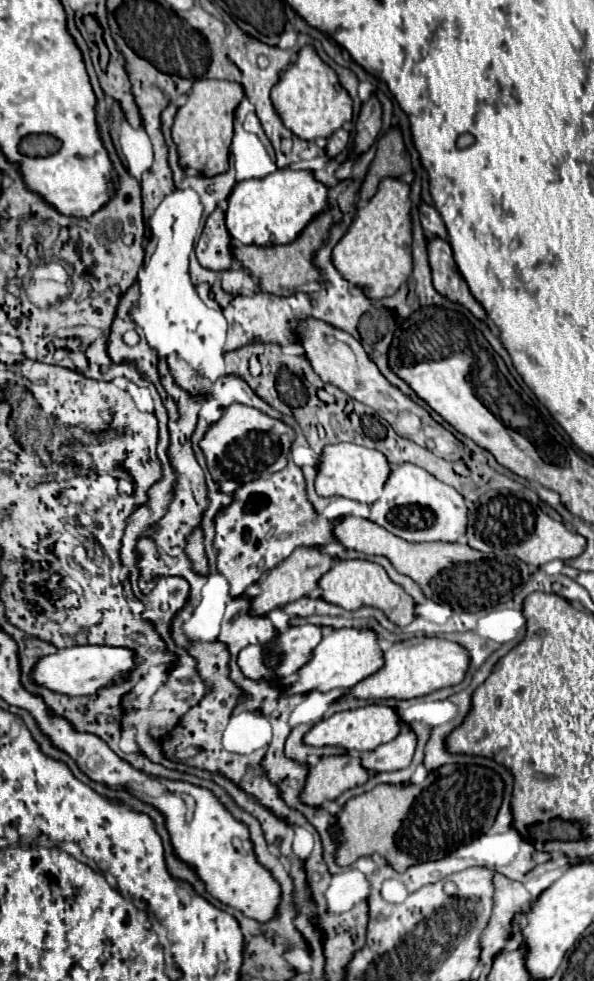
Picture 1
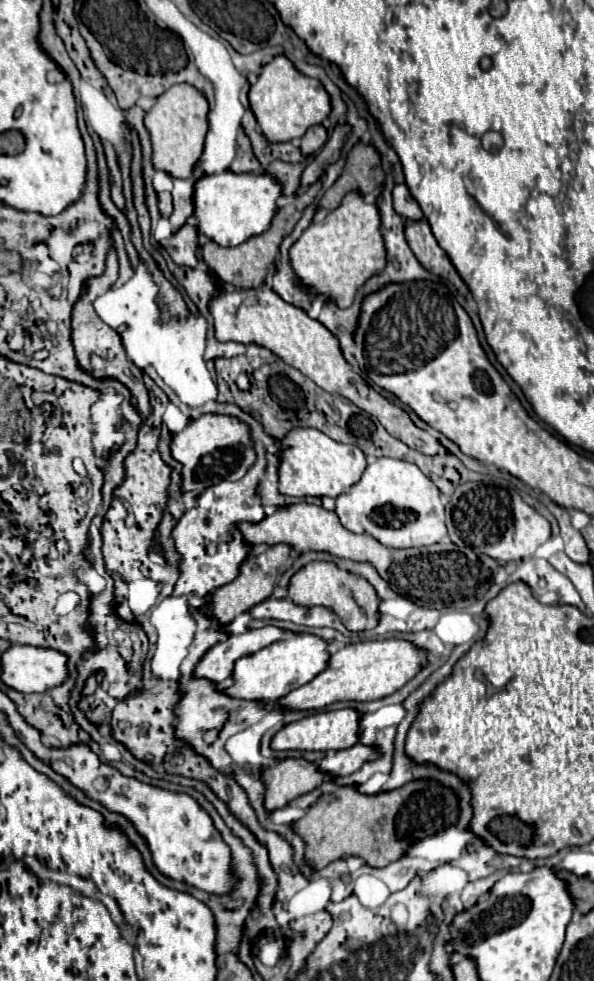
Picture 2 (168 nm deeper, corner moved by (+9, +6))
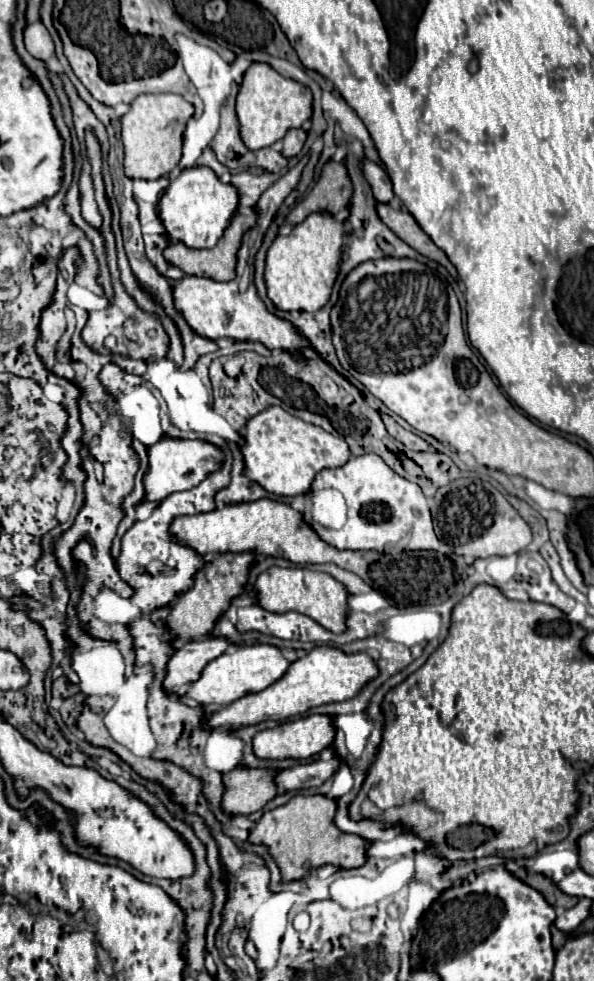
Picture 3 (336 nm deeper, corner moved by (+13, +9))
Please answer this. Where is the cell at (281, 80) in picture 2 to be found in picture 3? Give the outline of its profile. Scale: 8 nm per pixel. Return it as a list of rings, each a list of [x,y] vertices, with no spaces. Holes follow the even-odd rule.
[[[255,62],[243,76],[243,84],[237,94],[237,116],[241,122],[241,138],[249,150],[259,150],[275,144],[291,128],[301,128],[303,122],[311,120],[313,94],[305,84],[291,78],[283,78],[269,64]]]

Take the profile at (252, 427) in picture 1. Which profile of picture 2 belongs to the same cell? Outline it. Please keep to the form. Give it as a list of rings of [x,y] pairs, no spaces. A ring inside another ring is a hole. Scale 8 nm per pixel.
[[[203,415],[197,421],[189,421],[187,427],[177,433],[169,445],[171,457],[181,463],[181,491],[201,493],[221,481],[237,481],[255,463],[253,439],[249,427],[235,417]]]

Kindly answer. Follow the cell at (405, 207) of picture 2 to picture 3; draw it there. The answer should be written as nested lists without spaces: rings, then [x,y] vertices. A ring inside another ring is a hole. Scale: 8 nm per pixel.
[[[365,160],[363,172],[365,172],[365,178],[369,180],[369,184],[371,184],[371,188],[373,188],[373,196],[377,198],[377,202],[389,204],[389,202],[395,198],[393,182],[391,182],[389,174],[387,174],[379,164],[373,164],[373,162],[369,162],[369,160]]]

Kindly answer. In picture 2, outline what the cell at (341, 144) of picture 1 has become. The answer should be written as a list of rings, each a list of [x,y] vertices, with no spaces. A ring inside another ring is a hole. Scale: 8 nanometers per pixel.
[[[313,125],[313,127],[309,127],[309,129],[305,131],[305,135],[301,137],[299,149],[301,149],[301,153],[303,153],[305,157],[309,157],[309,155],[317,153],[325,141],[327,141],[327,131],[325,131],[325,127],[323,127],[323,125]]]

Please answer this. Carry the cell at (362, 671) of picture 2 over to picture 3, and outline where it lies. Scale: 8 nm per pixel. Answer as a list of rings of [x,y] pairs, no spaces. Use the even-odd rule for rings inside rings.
[[[317,646],[307,656],[297,658],[291,664],[289,672],[269,688],[255,694],[247,694],[241,700],[233,702],[231,706],[213,712],[211,718],[207,720],[207,726],[211,730],[217,730],[221,726],[249,726],[249,724],[259,724],[263,720],[285,720],[321,704],[355,698],[361,692],[361,688],[375,678],[377,678],[377,660],[373,660],[367,652],[347,654],[333,646]]]

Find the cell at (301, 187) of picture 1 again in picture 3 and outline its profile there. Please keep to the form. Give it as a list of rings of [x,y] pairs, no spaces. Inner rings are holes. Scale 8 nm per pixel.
[[[195,166],[181,172],[169,182],[165,196],[157,204],[159,218],[167,228],[167,236],[181,240],[189,248],[213,248],[225,234],[229,220],[237,214],[239,192],[233,184],[225,184],[207,166]]]

